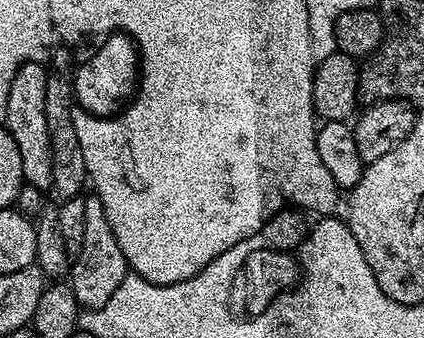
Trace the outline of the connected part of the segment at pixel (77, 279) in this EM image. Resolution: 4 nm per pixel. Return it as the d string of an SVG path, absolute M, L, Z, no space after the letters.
M88 195L85 199L85 242L81 242L81 250L74 253L69 269L69 283L80 309L105 306L105 302L113 296L113 290L121 286L128 274L127 259L109 230L109 218L105 218L99 197Z

